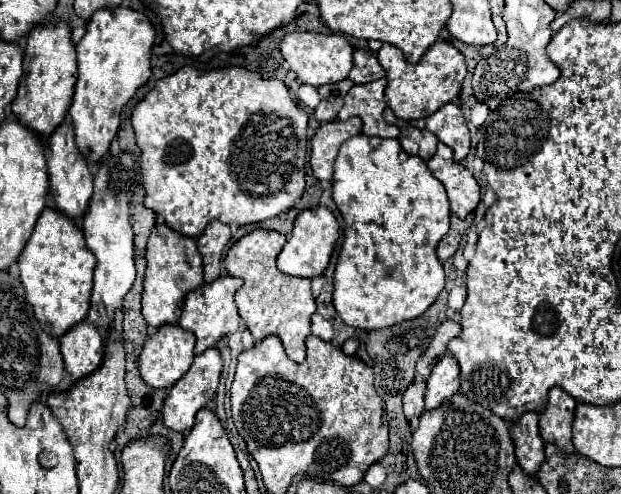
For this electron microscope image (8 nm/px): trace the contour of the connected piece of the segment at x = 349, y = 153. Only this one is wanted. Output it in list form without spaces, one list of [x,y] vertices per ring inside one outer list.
[[[357,134],[339,148],[333,174],[333,202],[345,222],[333,292],[333,306],[341,320],[353,328],[381,330],[421,316],[445,286],[443,266],[435,254],[439,240],[449,230],[451,214],[443,184],[429,172],[419,156],[407,154],[395,138]]]

